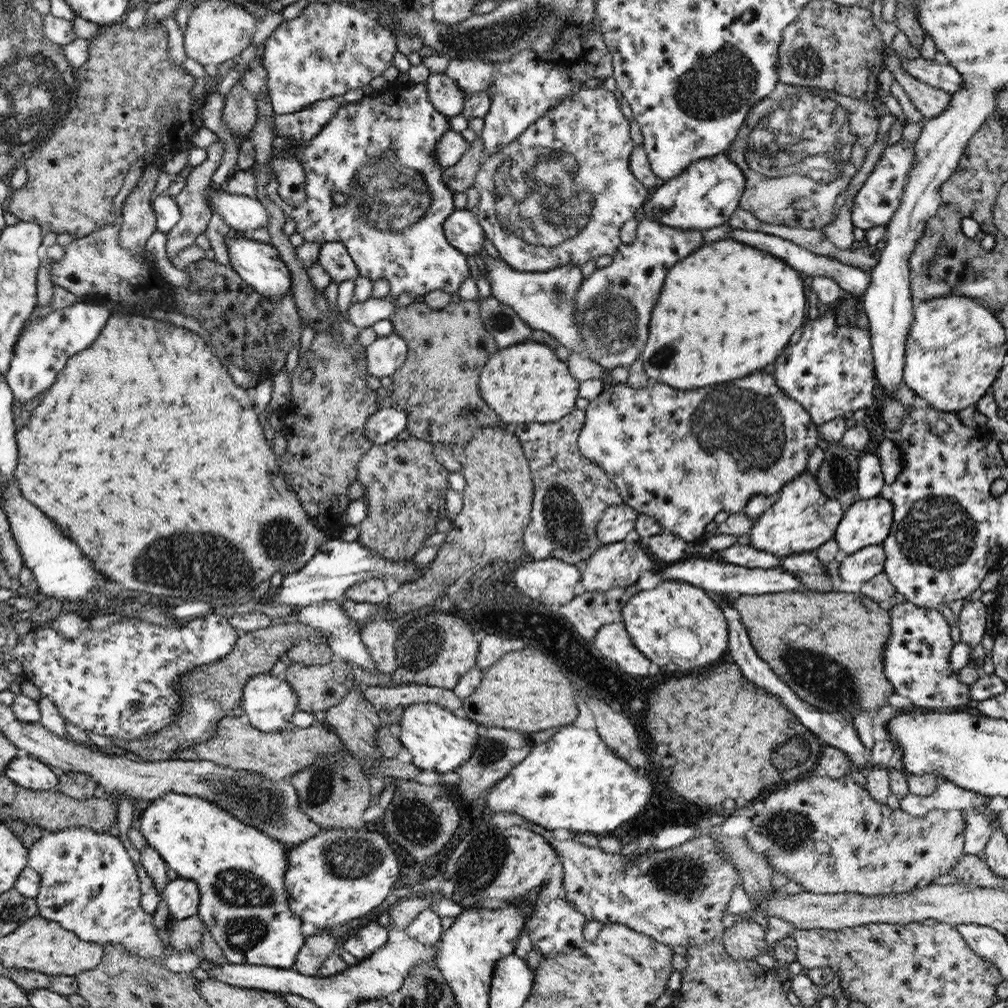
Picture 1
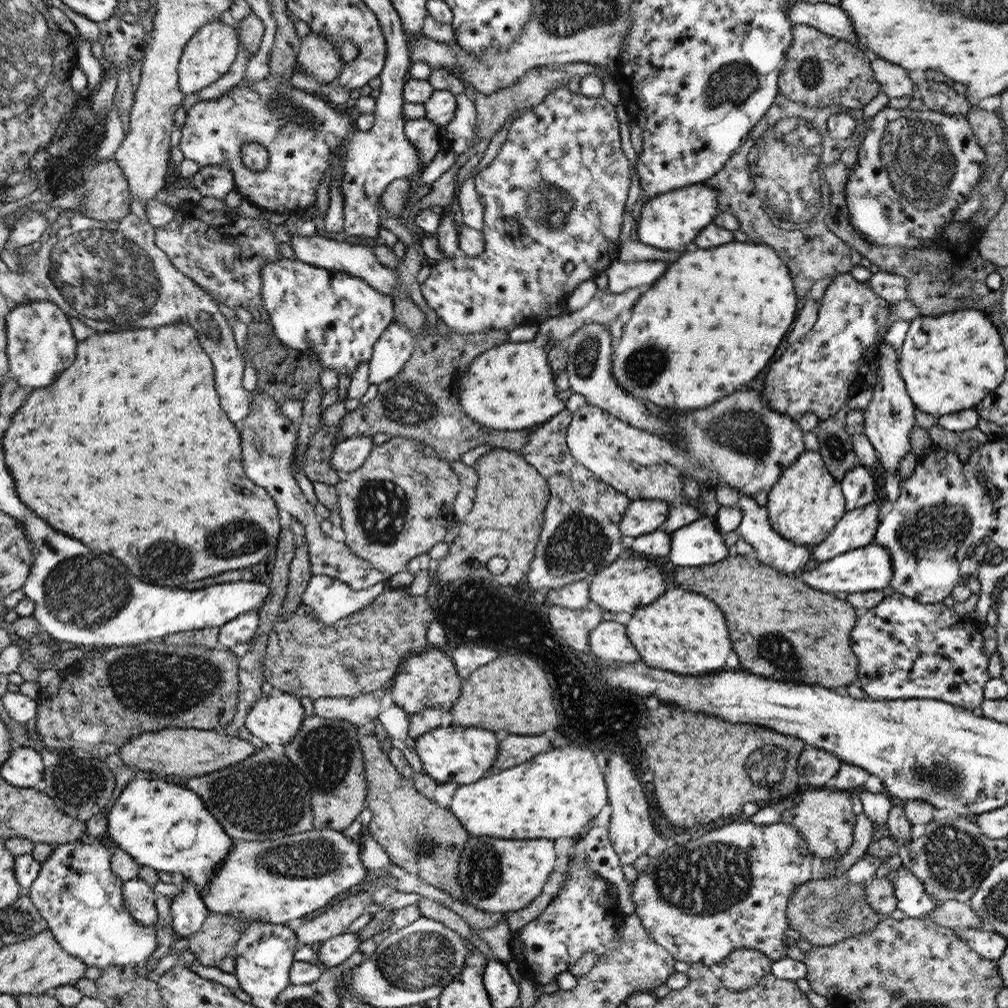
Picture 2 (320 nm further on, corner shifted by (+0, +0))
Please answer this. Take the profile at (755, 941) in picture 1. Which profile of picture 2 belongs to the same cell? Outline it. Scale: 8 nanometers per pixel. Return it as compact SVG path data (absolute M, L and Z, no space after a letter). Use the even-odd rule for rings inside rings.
M739 948L724 958L716 970L728 990L742 992L770 974L772 963L771 958L759 950Z

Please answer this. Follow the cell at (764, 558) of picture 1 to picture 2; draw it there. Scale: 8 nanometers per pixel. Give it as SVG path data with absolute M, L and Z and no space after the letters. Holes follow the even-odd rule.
M701 517L670 533L670 560L679 567L704 566L724 560L734 552L726 547L715 517Z

